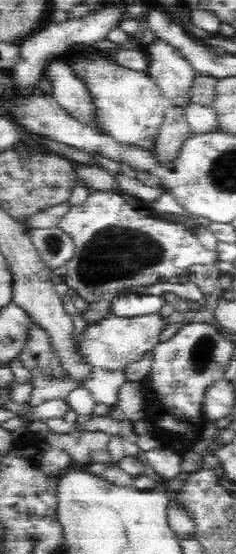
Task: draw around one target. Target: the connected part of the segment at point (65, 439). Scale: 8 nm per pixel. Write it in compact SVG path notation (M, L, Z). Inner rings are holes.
M89 431L81 434L50 433L45 437L44 442L51 447L57 447L66 451L72 461L88 465L93 463L90 453L96 449L105 449L111 435L103 431Z

